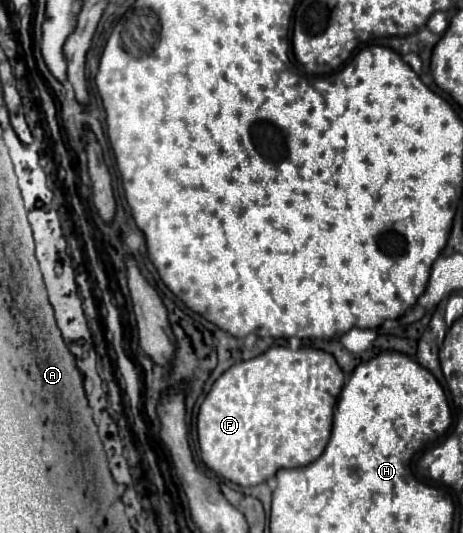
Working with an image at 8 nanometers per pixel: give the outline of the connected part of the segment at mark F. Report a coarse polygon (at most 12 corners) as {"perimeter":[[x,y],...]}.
{"perimeter":[[314,348],[234,364],[198,412],[240,486],[308,466],[344,374]]}

